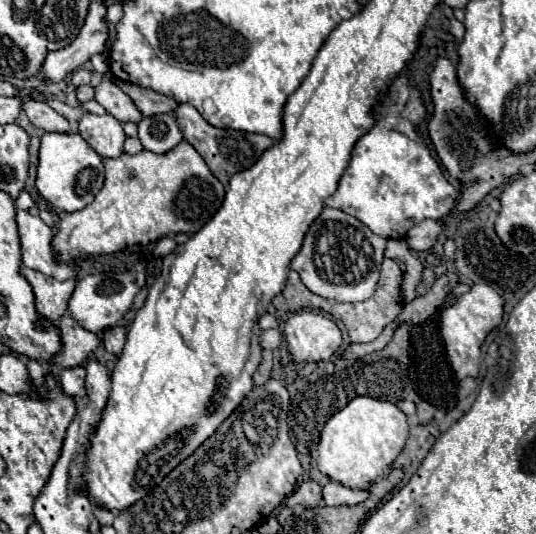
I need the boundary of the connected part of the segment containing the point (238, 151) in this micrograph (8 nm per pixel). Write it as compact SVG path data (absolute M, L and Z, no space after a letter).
M179 104L175 110L173 110L175 118L177 118L177 124L179 124L179 130L183 134L183 140L187 140L199 154L201 158L205 160L205 164L209 166L209 170L213 172L213 176L223 184L227 186L229 184L229 178L249 166L253 166L257 162L257 158L269 148L273 146L273 140L269 136L263 136L263 134L249 134L249 132L237 132L237 130L223 130L223 128L213 128L209 126L203 116L189 104Z

